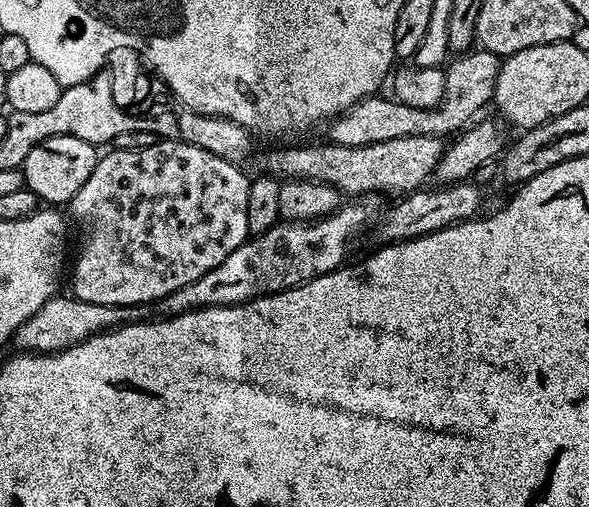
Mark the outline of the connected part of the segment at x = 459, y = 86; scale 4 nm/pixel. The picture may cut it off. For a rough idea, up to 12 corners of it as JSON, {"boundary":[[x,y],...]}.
{"boundary":[[471,48],[445,67],[435,107],[371,96],[333,119],[352,147],[454,136],[493,103],[502,58]]}

